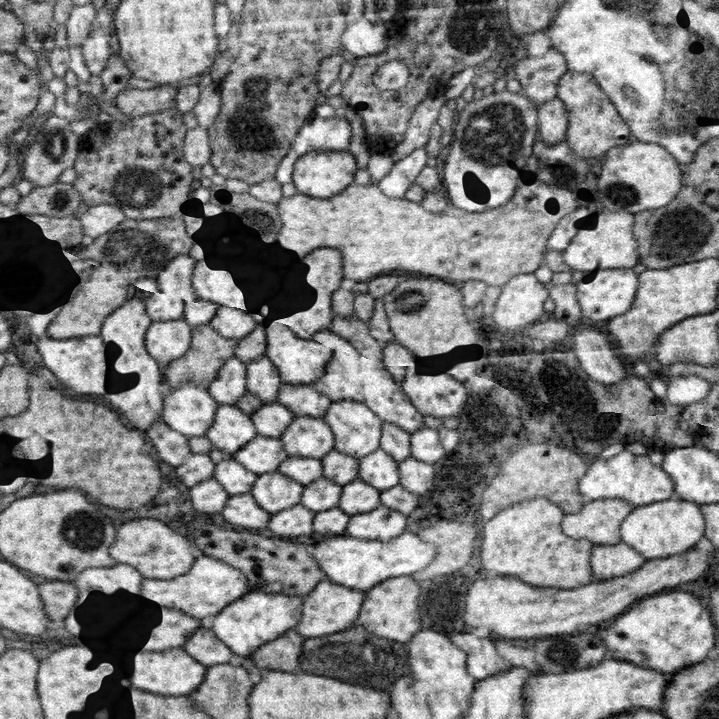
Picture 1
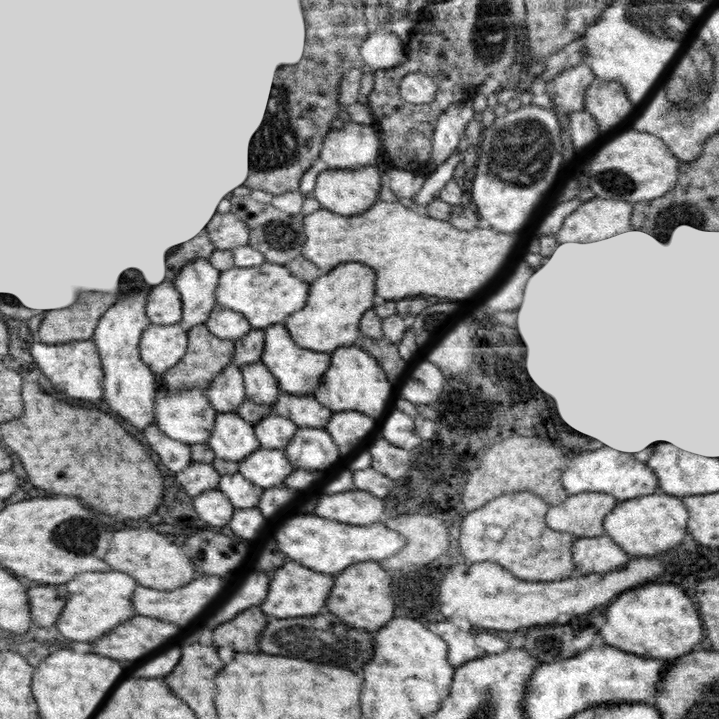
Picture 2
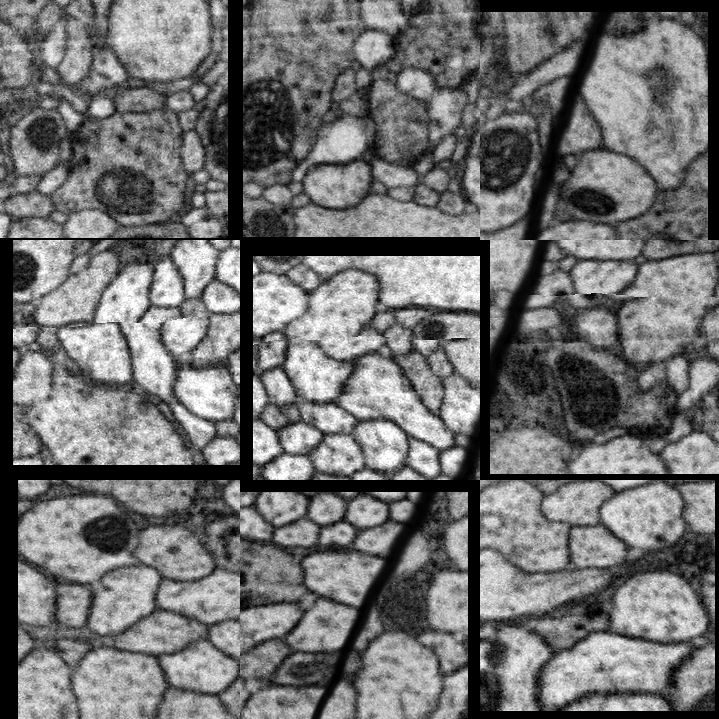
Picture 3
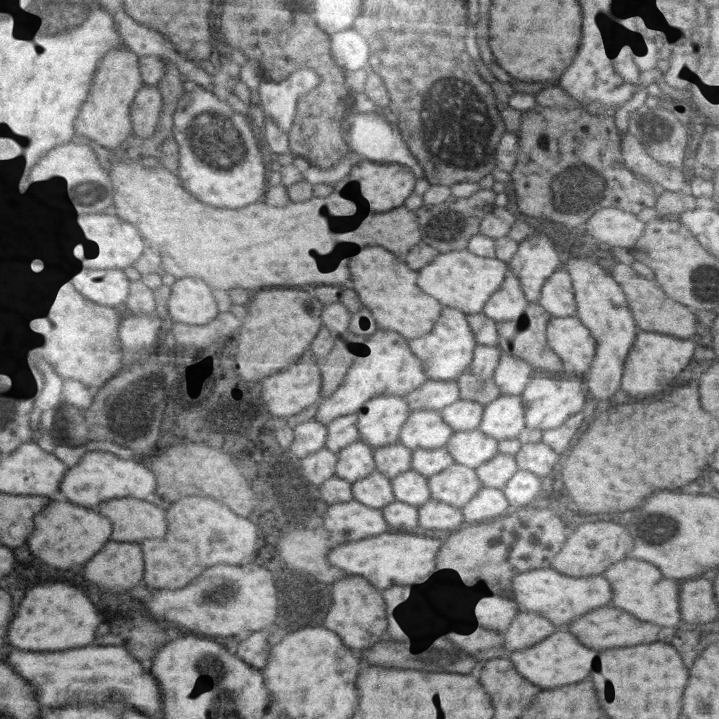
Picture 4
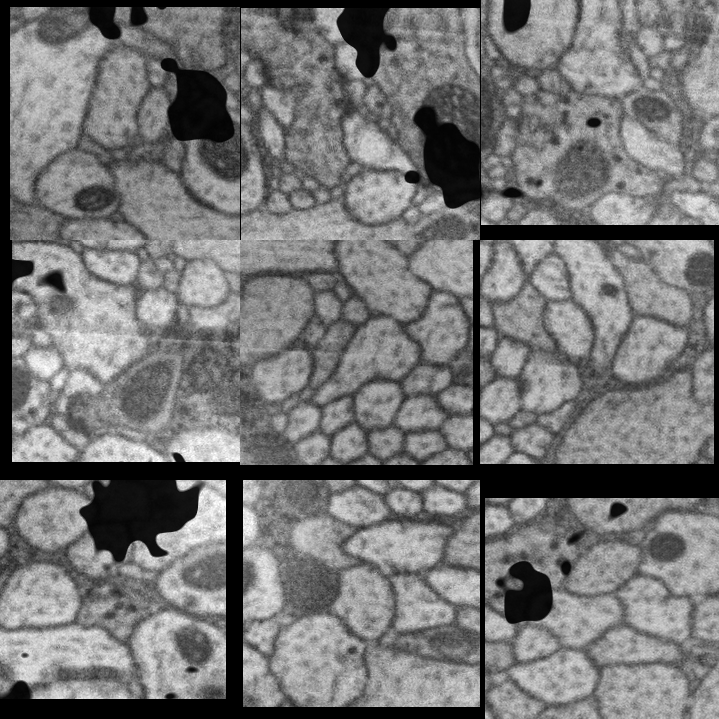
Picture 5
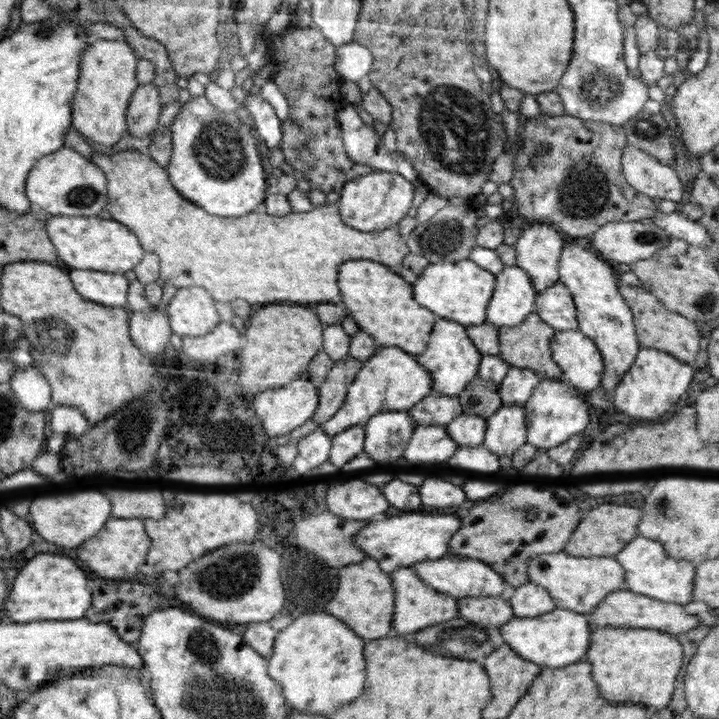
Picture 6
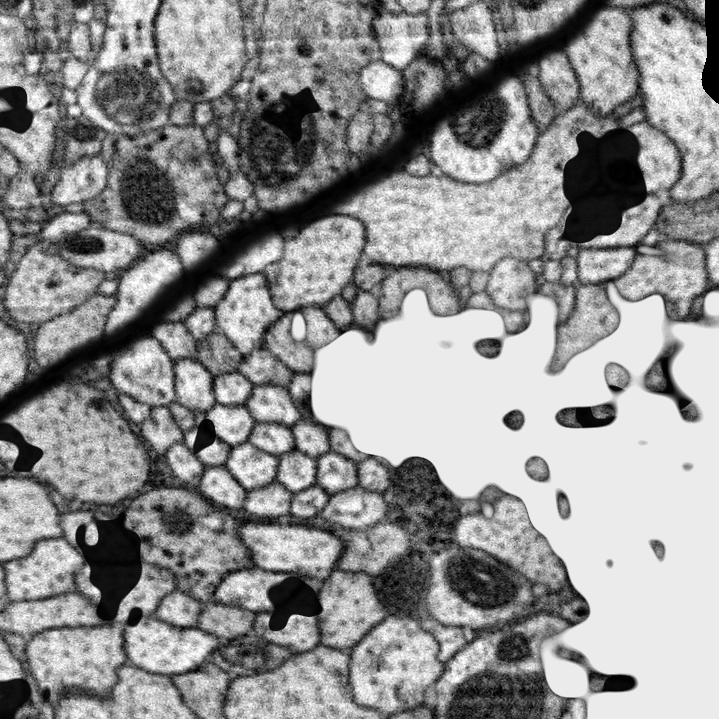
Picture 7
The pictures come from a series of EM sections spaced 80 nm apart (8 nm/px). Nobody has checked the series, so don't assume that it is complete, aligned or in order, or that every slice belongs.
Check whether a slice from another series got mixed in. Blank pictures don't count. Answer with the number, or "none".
none

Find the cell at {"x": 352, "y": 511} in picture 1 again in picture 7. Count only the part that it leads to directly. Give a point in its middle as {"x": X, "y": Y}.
{"x": 335, "y": 472}

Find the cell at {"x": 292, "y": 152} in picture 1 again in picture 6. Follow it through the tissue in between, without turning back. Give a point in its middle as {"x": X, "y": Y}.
{"x": 363, "y": 144}

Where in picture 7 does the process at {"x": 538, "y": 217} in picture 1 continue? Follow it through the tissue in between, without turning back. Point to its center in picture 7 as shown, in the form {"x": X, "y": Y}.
{"x": 442, "y": 222}

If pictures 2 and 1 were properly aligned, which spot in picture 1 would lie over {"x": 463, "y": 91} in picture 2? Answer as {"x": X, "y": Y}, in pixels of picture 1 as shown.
{"x": 439, "y": 77}

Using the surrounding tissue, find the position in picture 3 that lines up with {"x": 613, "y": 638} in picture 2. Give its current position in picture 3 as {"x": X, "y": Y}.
{"x": 614, "y": 629}

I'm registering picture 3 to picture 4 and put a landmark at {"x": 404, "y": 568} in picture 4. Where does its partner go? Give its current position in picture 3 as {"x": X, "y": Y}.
{"x": 330, "y": 585}

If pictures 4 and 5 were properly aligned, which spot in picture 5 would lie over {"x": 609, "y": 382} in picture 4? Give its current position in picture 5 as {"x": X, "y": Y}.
{"x": 603, "y": 367}

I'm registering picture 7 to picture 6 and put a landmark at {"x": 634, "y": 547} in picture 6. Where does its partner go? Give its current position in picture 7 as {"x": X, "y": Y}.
{"x": 71, "y": 550}

